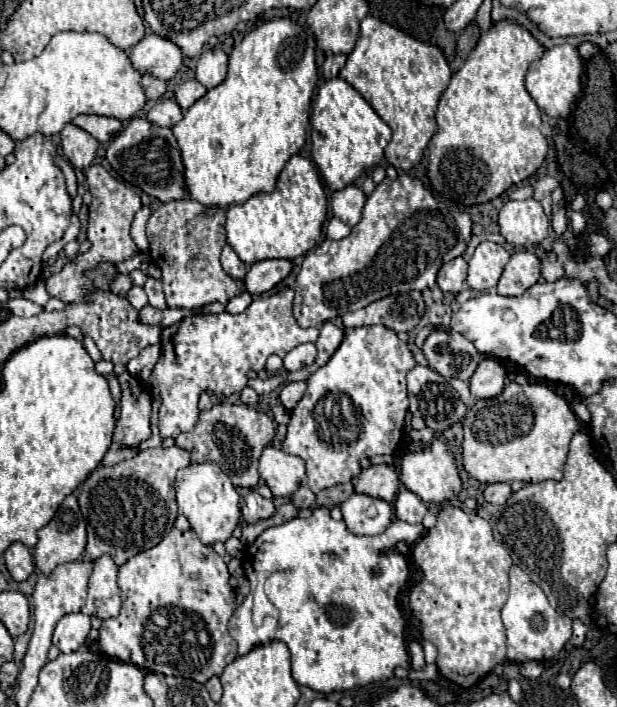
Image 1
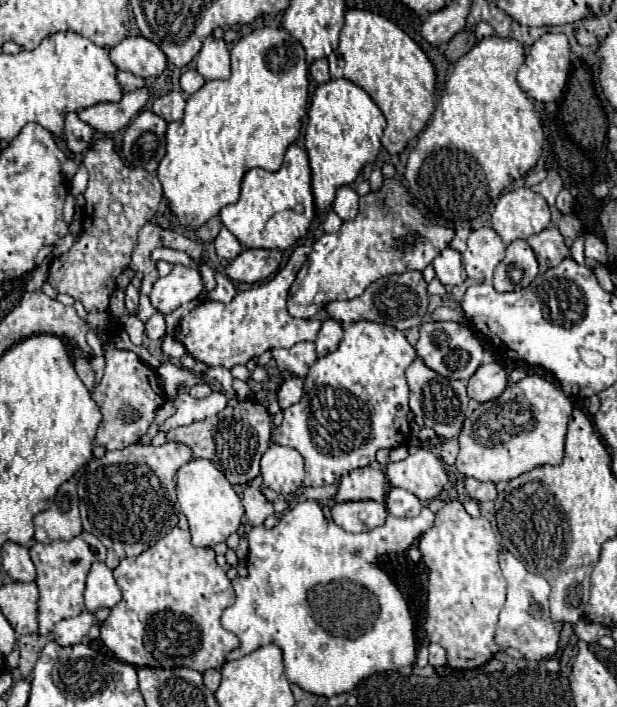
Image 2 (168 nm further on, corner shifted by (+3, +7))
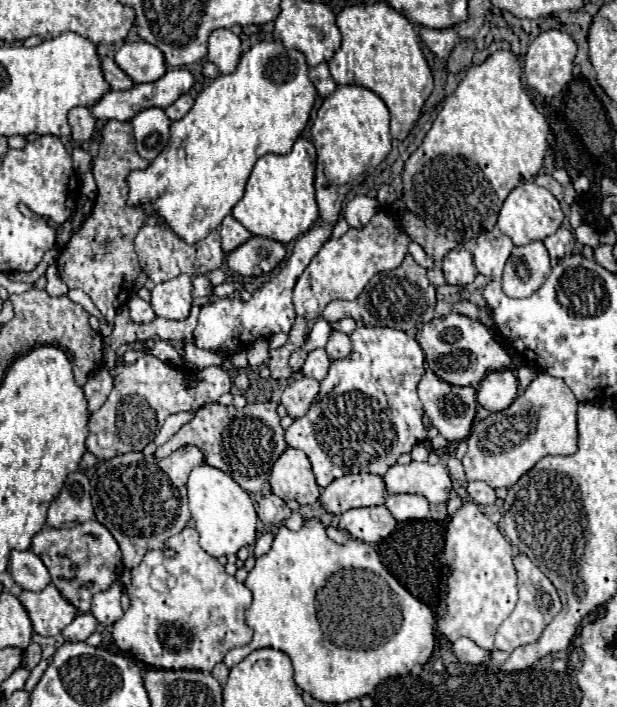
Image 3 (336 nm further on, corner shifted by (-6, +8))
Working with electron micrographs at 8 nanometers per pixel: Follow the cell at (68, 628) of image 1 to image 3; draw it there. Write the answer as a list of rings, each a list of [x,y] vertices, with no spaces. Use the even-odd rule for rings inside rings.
[[[86,612],[86,614],[78,614],[64,630],[62,630],[62,636],[66,642],[84,642],[98,626],[98,620]]]

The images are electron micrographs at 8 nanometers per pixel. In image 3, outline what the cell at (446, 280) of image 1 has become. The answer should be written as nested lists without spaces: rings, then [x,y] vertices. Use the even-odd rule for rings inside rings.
[[[458,244],[444,256],[444,278],[448,284],[454,286],[466,286],[476,278],[476,268],[472,262],[472,254],[466,250],[466,246]]]

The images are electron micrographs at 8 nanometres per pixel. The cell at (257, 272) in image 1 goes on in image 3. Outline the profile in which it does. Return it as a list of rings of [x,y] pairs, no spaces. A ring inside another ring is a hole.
[[[252,236],[228,254],[228,270],[240,276],[262,276],[272,272],[286,256],[286,248],[268,238]]]

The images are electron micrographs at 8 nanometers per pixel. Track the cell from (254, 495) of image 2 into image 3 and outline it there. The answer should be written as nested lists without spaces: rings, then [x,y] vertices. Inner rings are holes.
[[[276,494],[260,496],[260,500],[256,504],[256,512],[258,512],[258,518],[262,524],[272,524],[272,526],[280,526],[290,516],[290,508]]]

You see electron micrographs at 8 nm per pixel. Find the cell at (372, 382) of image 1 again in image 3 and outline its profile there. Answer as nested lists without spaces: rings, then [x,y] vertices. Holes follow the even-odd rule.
[[[358,326],[352,332],[352,352],[348,358],[334,360],[326,378],[320,382],[320,394],[310,404],[306,416],[296,418],[286,430],[286,444],[300,448],[312,462],[312,470],[320,488],[350,472],[384,474],[400,454],[410,452],[414,444],[426,438],[422,424],[422,404],[416,394],[416,384],[424,374],[424,352],[414,336],[402,330]]]

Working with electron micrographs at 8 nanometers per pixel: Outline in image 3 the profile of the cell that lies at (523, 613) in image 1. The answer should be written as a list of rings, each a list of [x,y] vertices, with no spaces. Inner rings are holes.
[[[518,554],[514,558],[514,568],[518,572],[518,592],[520,592],[520,600],[514,608],[514,612],[502,622],[502,626],[498,628],[496,634],[496,648],[504,650],[504,652],[512,652],[518,646],[524,644],[534,644],[544,628],[550,624],[550,620],[560,612],[560,598],[556,588],[552,586],[552,582],[530,562],[530,558],[526,554]]]

